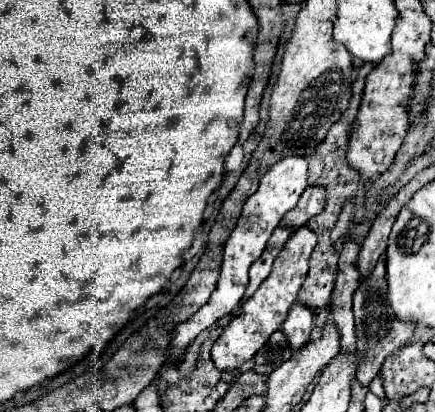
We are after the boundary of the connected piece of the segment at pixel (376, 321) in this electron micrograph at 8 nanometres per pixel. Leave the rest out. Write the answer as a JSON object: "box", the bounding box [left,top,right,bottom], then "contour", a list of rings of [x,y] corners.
{"box":[353,257,415,385],"contour":[[[381,257],[379,265],[371,271],[371,277],[367,277],[367,281],[363,281],[363,285],[359,285],[353,295],[357,357],[359,357],[357,379],[363,385],[369,385],[377,377],[385,357],[389,357],[391,353],[399,351],[401,347],[405,347],[409,343],[409,339],[413,337],[413,329],[415,329],[415,325],[407,325],[407,323],[401,323],[399,319],[395,319],[395,315],[391,313],[391,307],[387,305],[385,289],[387,289],[387,283],[385,283],[385,269],[383,269],[383,257]]]}

